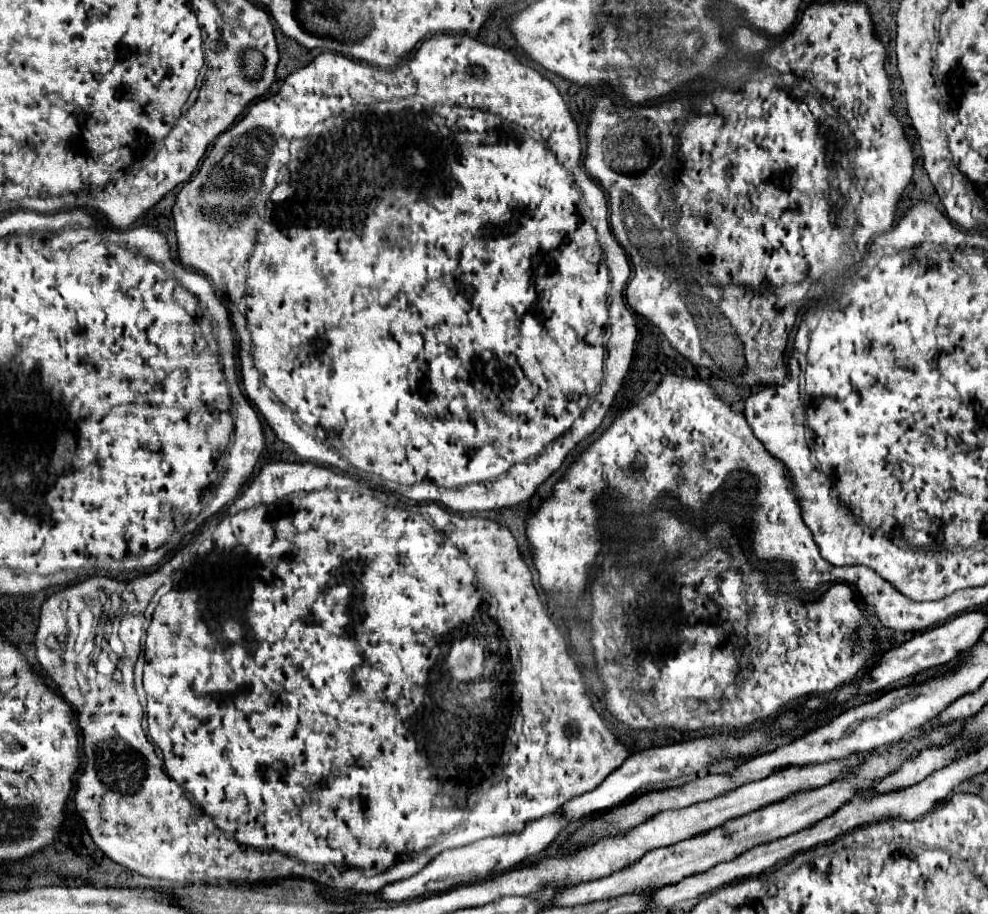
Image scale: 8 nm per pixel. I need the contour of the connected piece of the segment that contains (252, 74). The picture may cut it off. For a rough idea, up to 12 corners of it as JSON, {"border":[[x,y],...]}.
{"border":[[256,49],[242,55],[244,75],[258,81],[264,73],[264,55]]}

